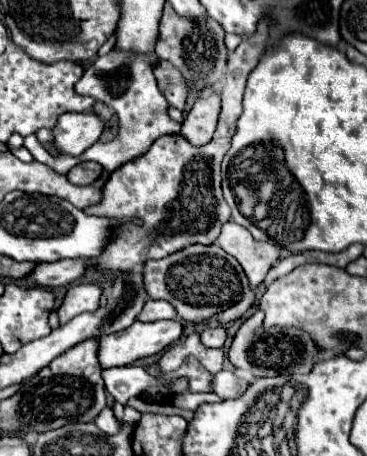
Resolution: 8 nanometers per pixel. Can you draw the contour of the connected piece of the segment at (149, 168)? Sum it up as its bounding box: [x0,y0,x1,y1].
[84,21,268,271]

